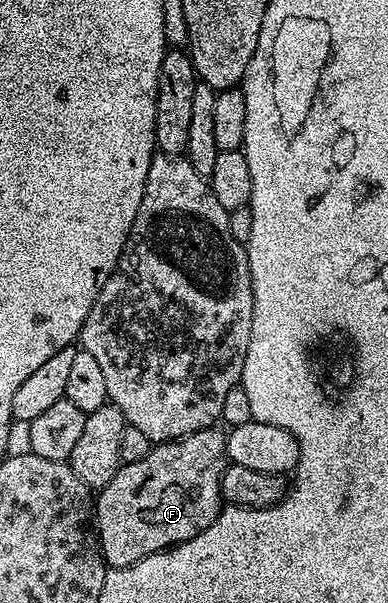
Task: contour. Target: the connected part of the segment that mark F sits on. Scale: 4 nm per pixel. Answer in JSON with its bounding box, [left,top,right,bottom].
[96,427,226,568]

